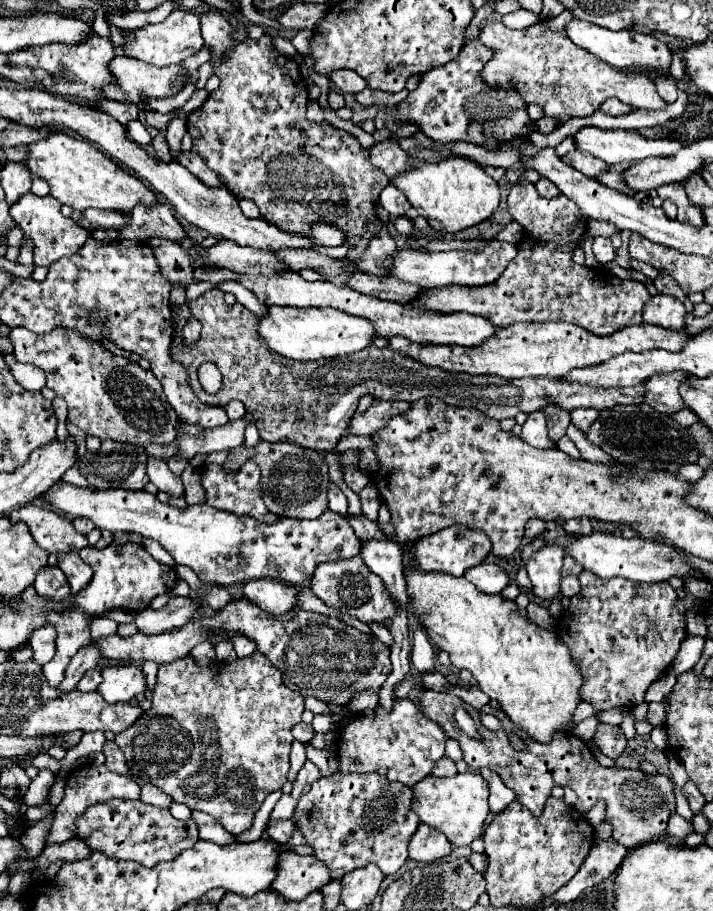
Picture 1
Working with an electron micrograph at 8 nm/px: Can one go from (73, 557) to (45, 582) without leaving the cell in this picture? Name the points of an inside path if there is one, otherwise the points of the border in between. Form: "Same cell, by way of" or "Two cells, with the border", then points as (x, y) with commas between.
Two cells, with the border (58, 566), (65, 573), (65, 576), (69, 581), (72, 595)

